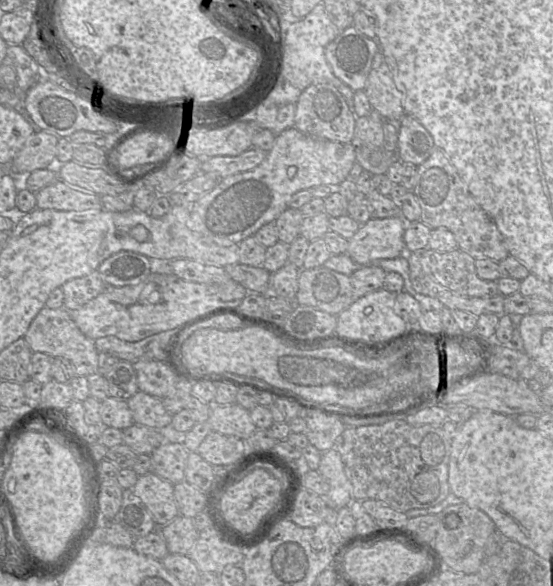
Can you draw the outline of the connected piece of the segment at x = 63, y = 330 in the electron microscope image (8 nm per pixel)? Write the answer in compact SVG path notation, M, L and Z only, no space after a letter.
M43 307L30 323L24 337L32 352L41 352L54 357L62 357L71 362L77 376L97 373L98 355L94 340L85 336L74 323L70 311L64 307L50 309Z

